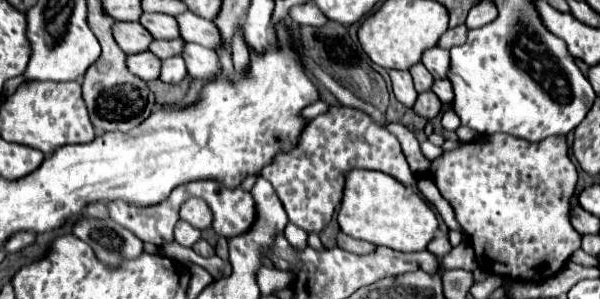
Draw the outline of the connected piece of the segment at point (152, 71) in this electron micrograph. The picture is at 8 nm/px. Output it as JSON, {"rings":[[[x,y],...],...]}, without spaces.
{"rings":[[[149,51],[127,55],[127,69],[143,81],[151,81],[159,77],[159,59]]]}

